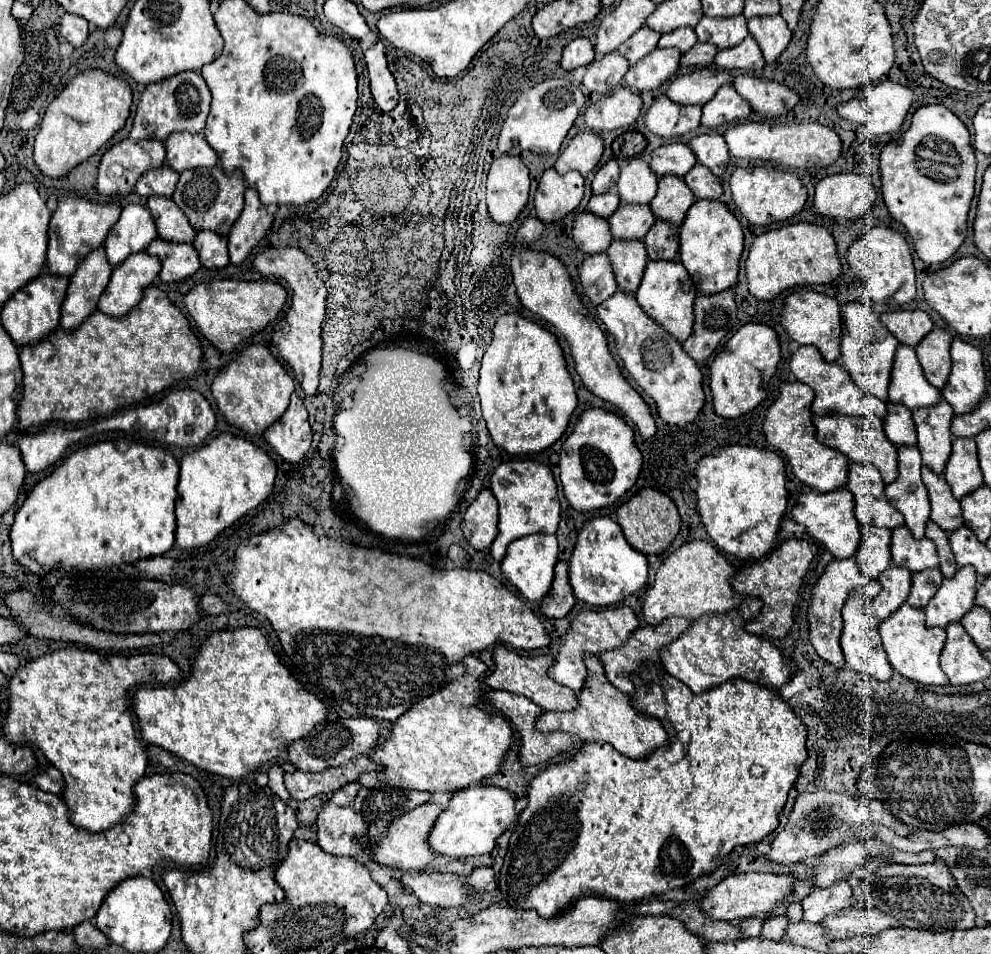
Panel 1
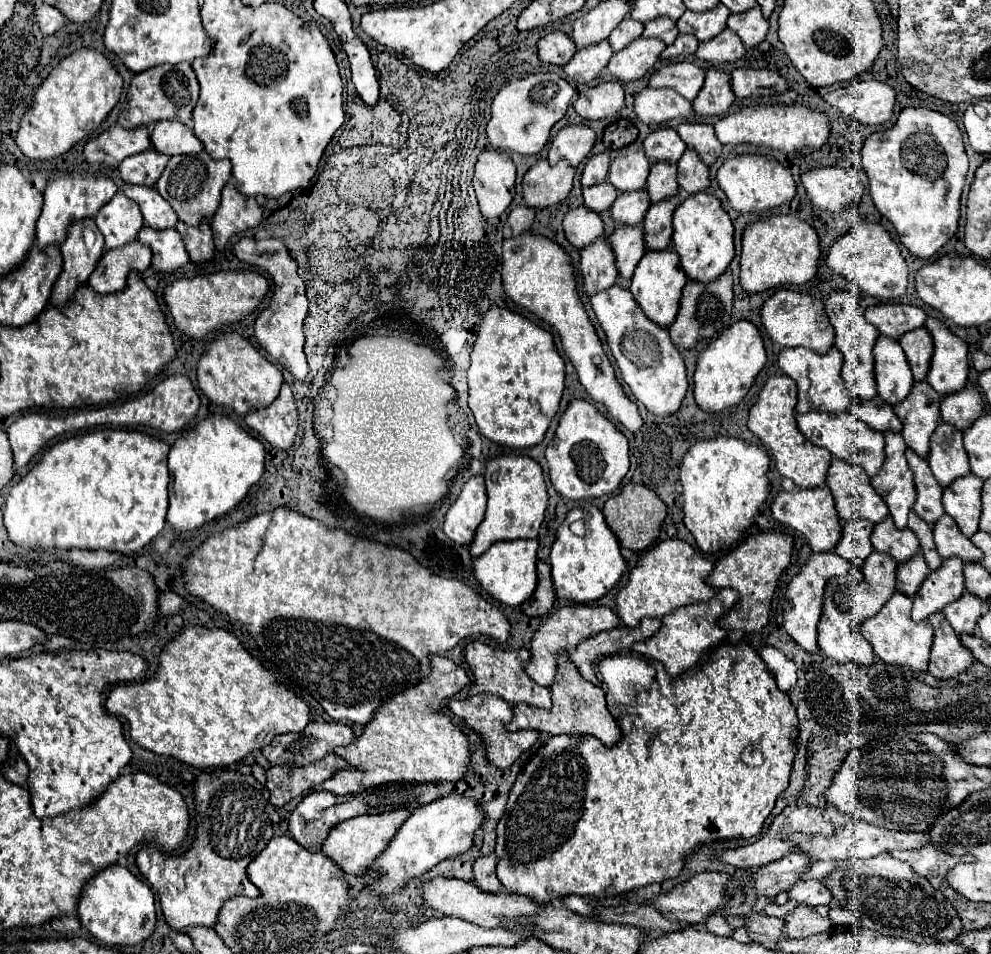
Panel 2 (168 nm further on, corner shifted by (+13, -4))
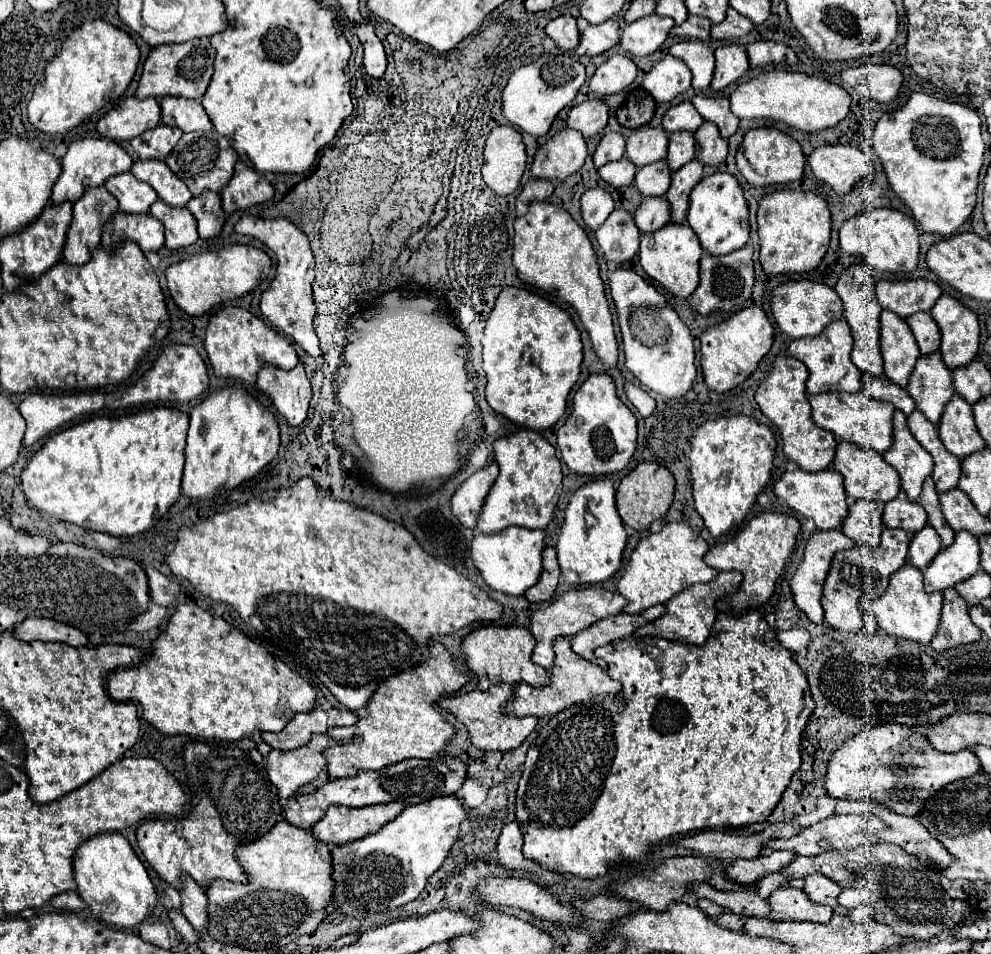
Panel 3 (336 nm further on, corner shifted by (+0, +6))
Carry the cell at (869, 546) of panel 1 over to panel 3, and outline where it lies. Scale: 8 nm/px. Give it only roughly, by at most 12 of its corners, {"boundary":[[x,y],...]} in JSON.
{"boundary":[[857,500],[843,534],[857,546],[877,548],[883,502]]}

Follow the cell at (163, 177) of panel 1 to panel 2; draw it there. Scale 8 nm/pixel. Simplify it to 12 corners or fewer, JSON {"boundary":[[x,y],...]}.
{"boundary":[[150,148],[124,158],[118,170],[128,184],[154,186],[168,162]]}

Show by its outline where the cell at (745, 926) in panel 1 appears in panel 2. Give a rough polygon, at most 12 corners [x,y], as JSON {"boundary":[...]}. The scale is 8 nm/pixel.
{"boundary":[[712,914],[704,924],[708,932],[728,936],[732,926],[722,914]]}

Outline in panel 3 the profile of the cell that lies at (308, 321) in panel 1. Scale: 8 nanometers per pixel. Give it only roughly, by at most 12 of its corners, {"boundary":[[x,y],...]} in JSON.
{"boundary":[[245,214],[237,234],[277,254],[261,296],[265,318],[309,356],[315,264],[309,238],[289,220]]}

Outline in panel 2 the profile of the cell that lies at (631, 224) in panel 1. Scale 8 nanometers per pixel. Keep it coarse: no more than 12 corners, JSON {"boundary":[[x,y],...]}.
{"boundary":[[646,188],[618,194],[610,212],[616,222],[638,226],[650,208]]}

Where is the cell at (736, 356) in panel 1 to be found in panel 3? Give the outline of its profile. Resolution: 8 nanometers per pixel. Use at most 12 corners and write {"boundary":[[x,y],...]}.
{"boundary":[[759,306],[701,336],[705,384],[745,382],[773,346]]}

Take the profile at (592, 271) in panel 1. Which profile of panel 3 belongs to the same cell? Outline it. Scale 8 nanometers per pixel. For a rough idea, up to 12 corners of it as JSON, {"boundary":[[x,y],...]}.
{"boundary":[[615,208],[595,230],[609,264],[621,266],[639,250],[633,214]]}

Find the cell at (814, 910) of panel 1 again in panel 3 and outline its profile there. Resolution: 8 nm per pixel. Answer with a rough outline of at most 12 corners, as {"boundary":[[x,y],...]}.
{"boundary":[[809,874],[805,892],[811,900],[837,906],[843,890],[837,882]]}

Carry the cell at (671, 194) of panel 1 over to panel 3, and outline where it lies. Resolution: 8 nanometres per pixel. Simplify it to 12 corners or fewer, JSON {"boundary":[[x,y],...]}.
{"boundary":[[669,136],[667,162],[677,172],[695,158],[693,136]]}

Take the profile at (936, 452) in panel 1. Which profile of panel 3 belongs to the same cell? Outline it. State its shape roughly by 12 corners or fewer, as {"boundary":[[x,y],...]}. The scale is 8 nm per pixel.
{"boundary":[[939,352],[917,360],[907,392],[931,424],[955,394]]}

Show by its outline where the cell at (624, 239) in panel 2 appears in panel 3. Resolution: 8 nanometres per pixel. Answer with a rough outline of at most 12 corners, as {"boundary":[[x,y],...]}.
{"boundary":[[647,198],[635,210],[639,232],[669,222],[665,198]]}

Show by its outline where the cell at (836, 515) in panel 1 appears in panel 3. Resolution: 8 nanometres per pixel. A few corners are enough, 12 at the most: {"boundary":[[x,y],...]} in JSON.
{"boundary":[[837,470],[785,472],[775,494],[819,530],[847,516]]}

